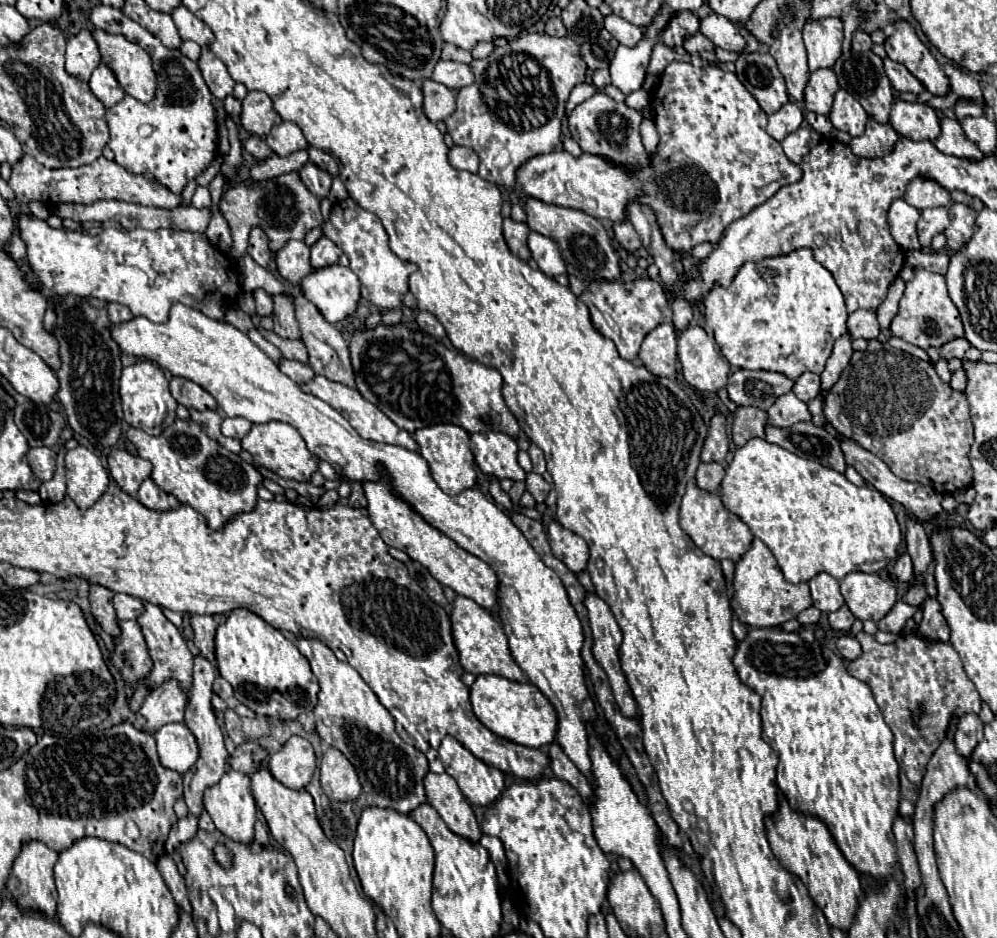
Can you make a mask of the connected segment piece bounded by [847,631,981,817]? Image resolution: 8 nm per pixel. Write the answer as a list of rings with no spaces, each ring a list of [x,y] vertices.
[[[865,631],[857,633],[861,643],[861,657],[849,661],[849,675],[865,681],[885,717],[885,723],[895,735],[895,757],[901,761],[907,781],[901,781],[899,815],[911,817],[919,787],[911,781],[923,781],[925,767],[935,749],[945,739],[951,717],[981,711],[981,697],[963,671],[961,657],[951,643],[931,643],[915,635],[901,635],[891,645],[881,645]]]

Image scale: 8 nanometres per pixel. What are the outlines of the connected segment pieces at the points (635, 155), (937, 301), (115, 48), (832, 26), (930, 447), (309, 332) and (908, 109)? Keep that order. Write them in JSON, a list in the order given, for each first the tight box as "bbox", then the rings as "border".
[{"bbox":[567,93,647,171],"border":[[[597,93],[591,99],[583,101],[581,105],[577,105],[567,123],[569,123],[569,131],[571,137],[579,143],[579,147],[585,153],[593,153],[593,155],[603,155],[631,171],[635,171],[639,165],[647,165],[647,151],[641,143],[641,135],[639,135],[639,123],[641,123],[641,113],[635,109],[629,109],[625,103],[617,103],[611,97],[607,97],[605,93]]]},{"bbox":[891,269,963,349],"border":[[[915,269],[915,277],[907,283],[907,289],[899,301],[899,311],[891,321],[891,333],[921,349],[941,347],[957,337],[963,337],[961,317],[957,307],[949,299],[943,275],[925,269]]]},{"bbox":[91,29,155,103],"border":[[[93,29],[91,33],[101,51],[101,61],[113,71],[123,91],[143,103],[149,103],[155,97],[151,57],[123,35],[111,35],[103,29]]]},{"bbox":[803,17,843,71],"border":[[[825,17],[825,21],[809,21],[803,27],[803,41],[807,47],[811,71],[833,67],[841,55],[843,21],[839,17]]]},{"bbox":[825,339,973,493],"border":[[[873,339],[865,351],[853,353],[839,381],[825,397],[825,417],[843,437],[883,459],[889,469],[905,481],[929,485],[939,493],[957,493],[971,485],[973,471],[969,463],[969,447],[973,443],[973,423],[969,419],[965,393],[955,391],[949,383],[941,381],[931,363],[893,349],[889,343]]]},{"bbox":[293,295,355,387],"border":[[[303,295],[293,299],[295,305],[295,313],[301,325],[301,333],[303,333],[303,343],[307,345],[309,351],[309,365],[315,369],[315,373],[325,375],[331,381],[343,383],[347,387],[355,387],[355,377],[353,377],[353,369],[349,363],[349,351],[347,351],[347,343],[343,341],[341,333],[323,319],[323,315],[317,311],[317,307],[313,303],[309,303]]]},{"bbox":[889,101,941,141],"border":[[[897,101],[893,105],[889,125],[893,125],[893,129],[899,135],[911,141],[925,141],[925,139],[935,141],[941,133],[937,113],[923,103]]]}]

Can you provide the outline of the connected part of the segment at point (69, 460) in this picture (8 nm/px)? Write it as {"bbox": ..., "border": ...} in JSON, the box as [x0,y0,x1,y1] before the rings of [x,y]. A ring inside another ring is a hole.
{"bbox":[65,445,109,507],"border":[[[77,445],[65,455],[67,469],[67,495],[77,507],[91,507],[105,491],[109,473],[101,465],[101,459],[87,447]]]}

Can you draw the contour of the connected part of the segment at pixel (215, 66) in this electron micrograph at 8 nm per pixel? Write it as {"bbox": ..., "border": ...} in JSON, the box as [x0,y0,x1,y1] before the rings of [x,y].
{"bbox":[199,47,235,101],"border":[[[203,47],[201,49],[201,57],[199,57],[199,69],[201,69],[201,75],[207,83],[207,87],[211,89],[211,93],[215,95],[217,101],[223,101],[227,95],[233,93],[233,87],[235,87],[235,81],[231,79],[227,67],[211,53],[209,47]]]}

